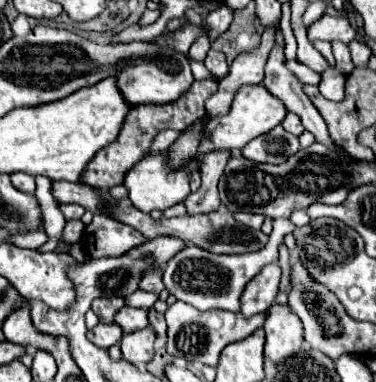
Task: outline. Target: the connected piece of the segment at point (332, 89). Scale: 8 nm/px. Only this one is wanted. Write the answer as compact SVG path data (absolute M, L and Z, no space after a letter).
M327 69L325 73L321 73L319 91L321 91L327 99L331 99L331 101L343 99L343 87L345 87L345 75L339 73L337 69Z

